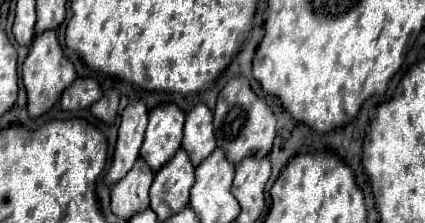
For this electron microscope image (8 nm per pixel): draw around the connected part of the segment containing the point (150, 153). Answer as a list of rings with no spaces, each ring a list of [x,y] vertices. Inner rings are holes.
[[[160,104],[150,110],[150,122],[140,156],[152,172],[158,172],[178,152],[182,142],[182,126],[184,112],[176,104]]]

